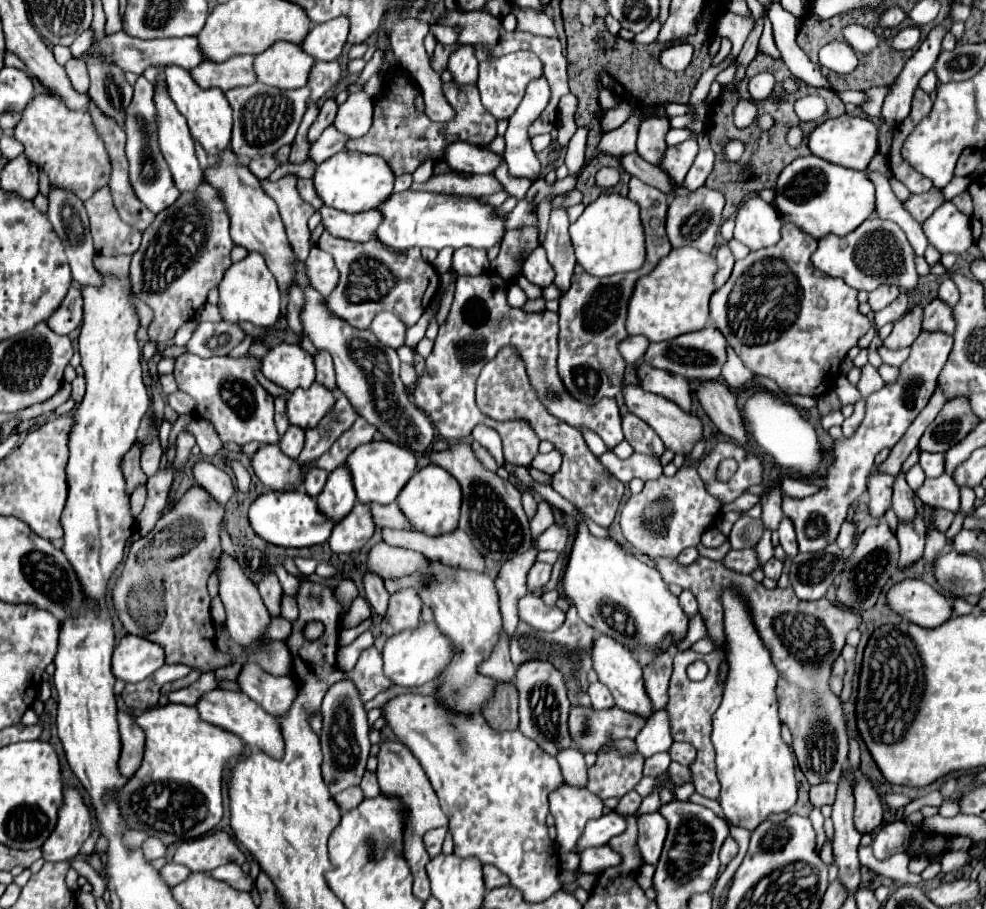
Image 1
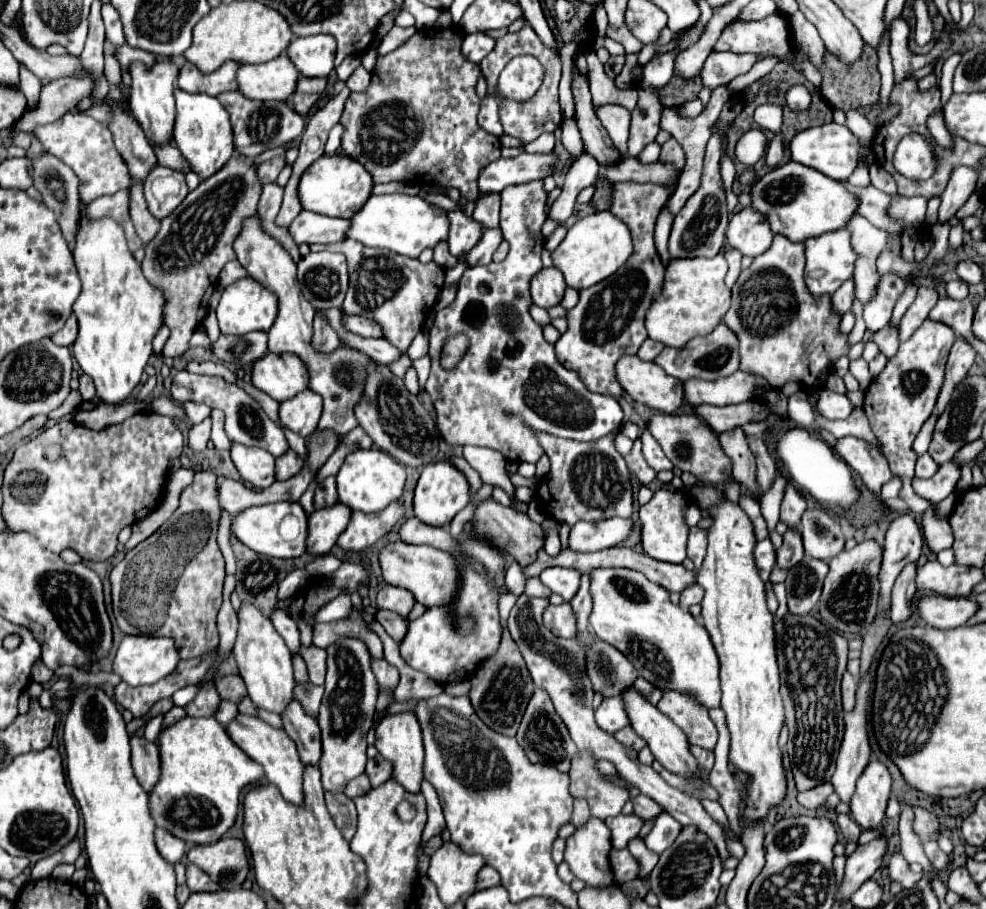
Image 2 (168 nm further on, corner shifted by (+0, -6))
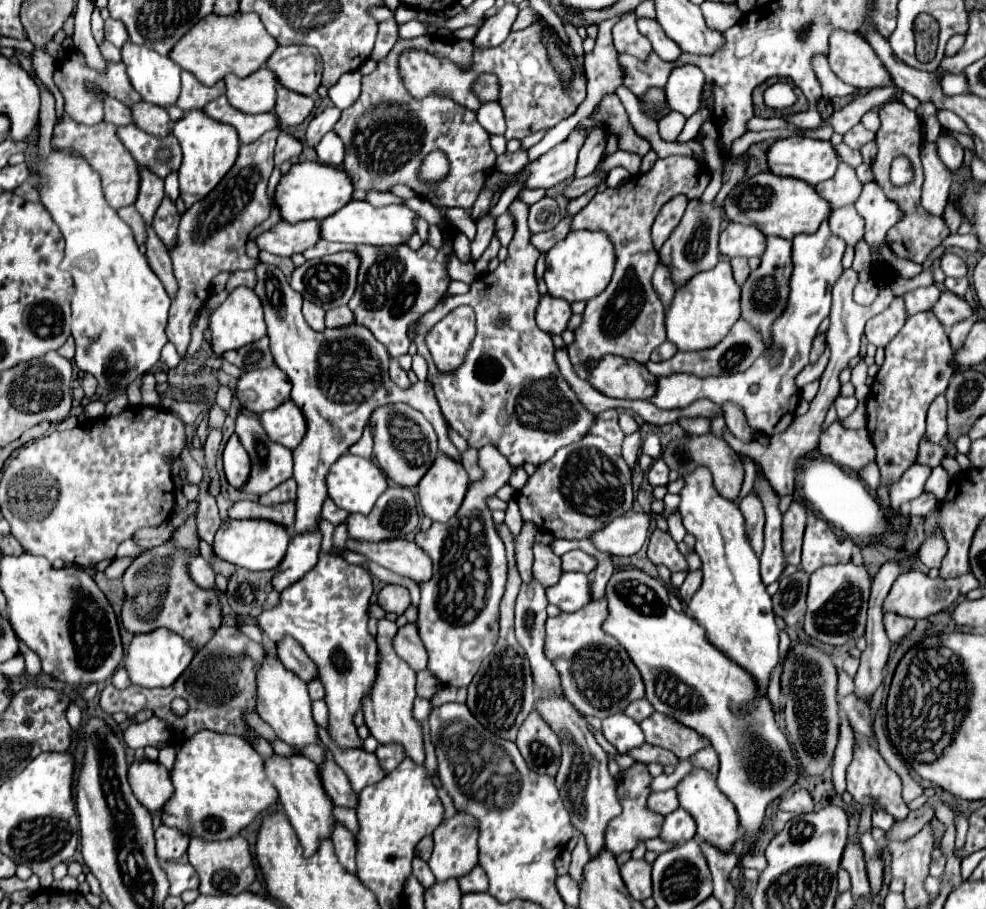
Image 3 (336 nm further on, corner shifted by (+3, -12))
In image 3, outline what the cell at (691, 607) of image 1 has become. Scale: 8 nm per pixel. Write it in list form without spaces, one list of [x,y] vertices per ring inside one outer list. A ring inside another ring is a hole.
[[[691,570],[689,574],[687,574],[687,578],[685,578],[685,582],[681,584],[681,588],[679,588],[679,592],[681,592],[681,598],[687,602],[697,590],[699,590],[699,586],[701,586],[701,580],[703,580],[703,572],[701,570]]]

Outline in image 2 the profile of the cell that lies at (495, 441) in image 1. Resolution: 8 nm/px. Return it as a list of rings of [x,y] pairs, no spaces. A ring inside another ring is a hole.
[[[466,446],[464,448],[464,458],[478,470],[480,478],[486,484],[496,484],[504,488],[512,500],[514,498],[514,486],[510,482],[510,476],[506,472],[506,458],[498,450],[492,448],[480,448],[480,446]]]

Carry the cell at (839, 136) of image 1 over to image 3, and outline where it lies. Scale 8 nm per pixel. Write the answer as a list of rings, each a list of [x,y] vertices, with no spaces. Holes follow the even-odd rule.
[[[795,136],[795,138],[787,138],[787,140],[777,140],[769,152],[767,152],[767,166],[775,176],[789,176],[789,178],[799,178],[811,186],[825,182],[827,178],[831,178],[835,174],[835,168],[839,164],[839,156],[833,150],[831,142],[821,142],[821,140],[813,140],[813,138],[803,138],[803,136]]]

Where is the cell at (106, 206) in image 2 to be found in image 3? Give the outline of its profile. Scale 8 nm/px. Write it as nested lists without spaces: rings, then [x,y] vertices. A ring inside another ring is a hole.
[[[125,206],[125,208],[119,210],[119,216],[121,216],[121,218],[131,226],[131,230],[135,232],[137,244],[143,246],[143,244],[145,244],[145,238],[147,238],[147,230],[145,230],[145,222],[143,222],[143,218],[139,216],[137,208],[135,208],[135,206]]]

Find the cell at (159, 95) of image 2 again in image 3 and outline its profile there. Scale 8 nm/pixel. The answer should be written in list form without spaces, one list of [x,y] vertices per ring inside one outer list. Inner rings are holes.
[[[127,40],[121,48],[121,60],[127,66],[127,74],[131,78],[133,88],[143,96],[145,102],[157,104],[161,108],[165,108],[167,104],[175,104],[175,100],[179,96],[181,68],[173,60],[169,60],[169,56],[161,56],[155,50],[147,48],[147,46],[137,46],[137,44]]]

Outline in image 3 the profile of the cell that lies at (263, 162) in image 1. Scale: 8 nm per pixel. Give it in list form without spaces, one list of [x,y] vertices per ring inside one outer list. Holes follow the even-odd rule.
[[[283,132],[277,138],[277,148],[275,148],[275,166],[281,166],[285,160],[291,160],[303,152],[301,140],[297,140],[293,134]]]

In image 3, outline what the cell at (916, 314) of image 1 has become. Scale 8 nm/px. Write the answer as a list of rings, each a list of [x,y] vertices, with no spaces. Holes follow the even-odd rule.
[[[935,284],[927,286],[927,288],[915,288],[911,292],[907,292],[903,298],[905,298],[905,306],[907,306],[907,312],[909,316],[921,312],[921,310],[929,310],[931,304],[935,304],[935,300],[939,298],[939,290]]]

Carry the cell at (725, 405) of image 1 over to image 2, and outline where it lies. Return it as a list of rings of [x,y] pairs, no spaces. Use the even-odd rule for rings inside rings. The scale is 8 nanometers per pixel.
[[[736,426],[734,430],[730,432],[722,432],[718,434],[720,438],[720,444],[722,444],[722,450],[726,452],[726,456],[732,460],[732,476],[746,484],[748,490],[758,498],[758,492],[754,490],[754,470],[756,470],[756,460],[754,460],[754,454],[748,446],[748,436],[746,432]]]

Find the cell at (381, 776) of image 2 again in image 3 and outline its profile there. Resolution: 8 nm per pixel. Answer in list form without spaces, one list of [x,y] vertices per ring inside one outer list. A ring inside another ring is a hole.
[[[379,744],[375,754],[379,756],[383,770],[391,772],[405,758],[405,748],[401,744]]]

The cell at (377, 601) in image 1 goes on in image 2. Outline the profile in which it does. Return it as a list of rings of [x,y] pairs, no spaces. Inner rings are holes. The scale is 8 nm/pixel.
[[[378,610],[376,612],[376,622],[380,622],[384,626],[384,630],[394,638],[394,642],[400,642],[406,634],[406,620],[398,618],[398,614],[394,616],[394,612],[390,610]]]

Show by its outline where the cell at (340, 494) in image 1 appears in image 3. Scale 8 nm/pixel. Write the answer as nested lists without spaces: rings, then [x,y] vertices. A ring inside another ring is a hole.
[[[311,532],[307,536],[295,536],[289,542],[285,558],[279,562],[273,574],[273,590],[283,592],[303,578],[315,564],[321,550],[321,532]]]

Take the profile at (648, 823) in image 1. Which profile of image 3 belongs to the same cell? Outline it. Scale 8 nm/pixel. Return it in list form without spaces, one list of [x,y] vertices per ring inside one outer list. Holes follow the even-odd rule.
[[[681,806],[671,812],[669,816],[665,816],[665,824],[663,824],[663,832],[661,838],[667,842],[687,842],[695,836],[695,820],[689,812],[685,812]]]

